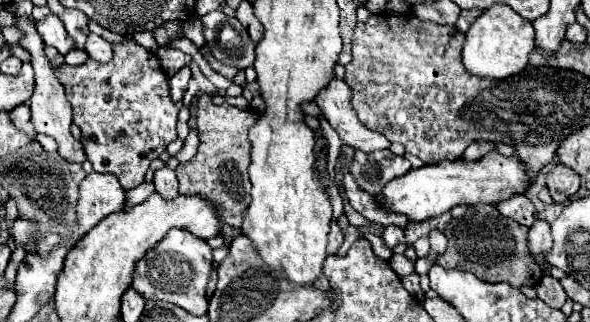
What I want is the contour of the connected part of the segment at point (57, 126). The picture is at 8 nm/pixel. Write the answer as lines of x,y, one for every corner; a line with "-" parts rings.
18,18
16,20
16,28
22,30
26,36
22,38
20,46
26,48
30,54
32,54
32,66
34,66
34,72
36,72
36,88
34,88
34,94
30,98
30,108
32,108
32,124
36,128
36,132
40,134
48,134
56,140
58,144
58,154
68,160
68,162
78,162
82,164
86,160
86,154
84,154
84,148
78,140
74,140
74,136
70,134
70,126
72,126
72,110
70,110
70,104
64,96
64,88
60,88
56,76
54,76
54,68
50,66
50,60
46,58
44,50
42,50
42,38
40,34
36,32
36,26
34,26
34,20
26,20
26,18

